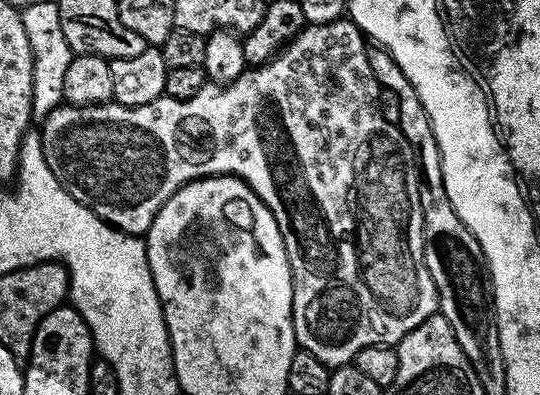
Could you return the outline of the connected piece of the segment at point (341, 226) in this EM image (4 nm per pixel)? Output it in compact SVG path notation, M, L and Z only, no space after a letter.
M340 17L328 23L313 23L304 27L299 36L292 39L268 63L248 66L232 83L208 81L198 93L188 99L174 99L163 94L157 101L149 101L149 105L136 107L114 101L98 103L92 107L60 105L48 113L41 123L45 161L49 161L53 177L57 177L57 181L61 181L64 189L77 201L81 201L81 205L93 209L97 217L117 229L140 237L146 236L161 205L165 205L165 201L169 201L169 197L173 197L173 193L177 193L177 189L181 189L186 183L192 183L194 179L206 179L208 175L235 175L238 179L244 179L269 209L269 213L273 213L277 229L281 229L281 237L285 241L293 281L291 320L296 344L302 350L313 353L317 361L321 361L326 367L346 367L357 353L361 353L361 349L369 345L398 345L409 332L417 329L417 325L421 325L421 321L436 314L439 309L437 289L423 260L423 214L415 154L411 151L409 141L405 141L398 123L391 123L383 115L383 109L379 106L381 88L373 77L368 50L365 36L358 25L352 23L350 18Z

